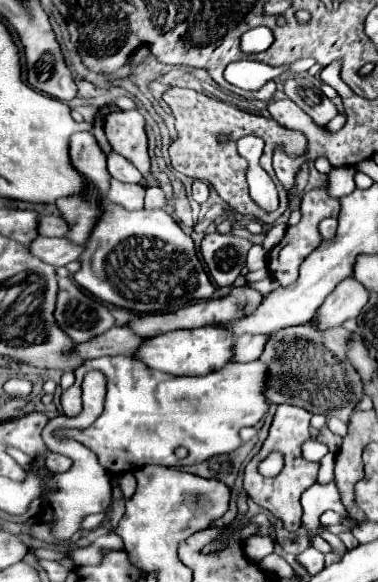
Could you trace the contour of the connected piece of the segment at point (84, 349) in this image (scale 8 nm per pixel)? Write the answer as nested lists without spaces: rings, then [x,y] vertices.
[[[113,327],[101,333],[101,337],[93,337],[85,343],[73,345],[71,351],[81,359],[95,359],[103,355],[133,355],[141,341],[143,339],[133,335],[131,329]]]

